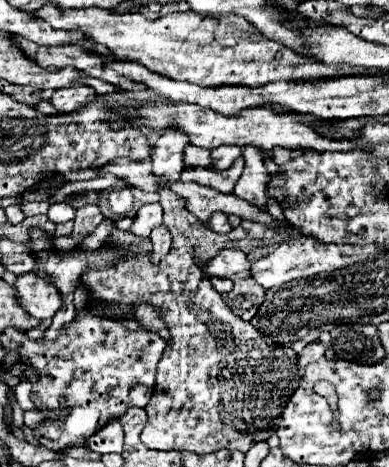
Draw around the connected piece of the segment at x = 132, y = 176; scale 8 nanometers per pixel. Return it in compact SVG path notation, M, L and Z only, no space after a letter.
M118 159L110 165L110 173L122 177L134 187L140 187L142 191L156 191L158 189L158 179L152 175L152 165L150 161L144 163L134 163L128 159Z

